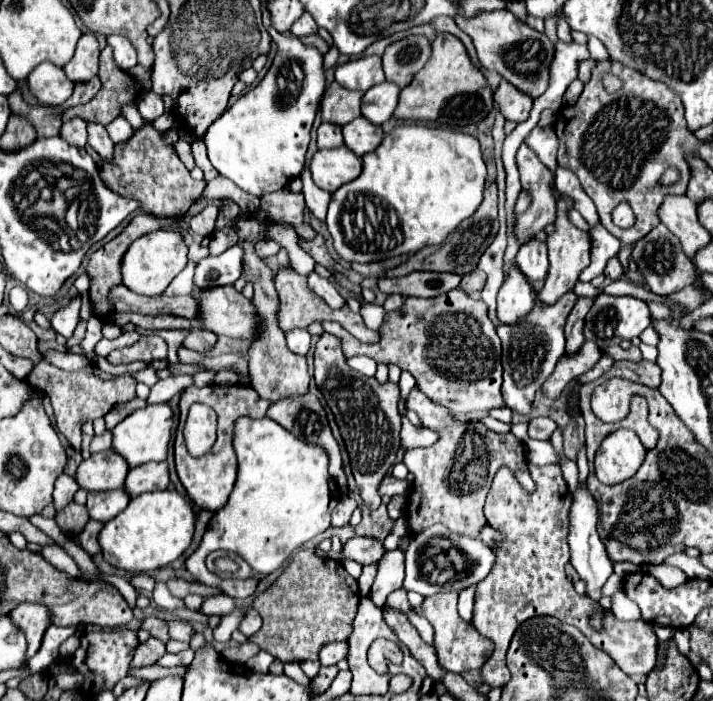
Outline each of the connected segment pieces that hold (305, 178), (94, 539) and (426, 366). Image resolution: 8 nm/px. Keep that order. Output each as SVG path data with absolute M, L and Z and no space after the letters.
M308 165L304 167L304 171L302 171L300 177L302 177L302 183L304 183L302 193L304 193L304 197L306 197L306 207L308 207L308 211L310 211L318 221L324 221L324 219L326 219L326 209L328 209L328 203L330 203L332 195L330 195L328 191L324 191L324 189L320 189L320 187L314 185L314 181L312 181L312 177L310 177Z
M90 519L84 527L84 531L78 535L78 545L88 553L88 555L96 555L100 551L100 545L98 545L98 533L102 531L102 523Z
M454 289L434 299L404 299L398 311L384 315L384 323L378 329L380 341L372 345L360 343L338 323L324 321L322 325L326 333L340 337L346 357L368 355L376 363L398 365L412 373L416 387L424 395L452 413L490 411L504 405L500 395L500 337L488 319L486 303L468 297L462 289Z

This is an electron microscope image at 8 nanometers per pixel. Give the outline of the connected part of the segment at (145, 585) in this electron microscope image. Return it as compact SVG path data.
M138 573L138 575L132 575L130 579L130 585L136 589L136 591L146 591L148 595L152 593L152 589L154 589L154 579L150 577L150 575L146 575L146 573Z

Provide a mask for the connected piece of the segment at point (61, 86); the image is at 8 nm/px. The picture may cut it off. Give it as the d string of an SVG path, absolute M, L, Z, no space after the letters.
M40 63L28 75L28 87L32 95L46 105L62 105L74 91L74 83L66 77L62 67L54 63Z

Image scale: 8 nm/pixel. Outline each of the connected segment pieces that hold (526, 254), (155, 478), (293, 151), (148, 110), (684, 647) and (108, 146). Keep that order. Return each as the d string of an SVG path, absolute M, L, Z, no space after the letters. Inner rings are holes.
M532 239L530 243L524 243L516 255L516 265L528 279L528 283L536 283L538 279L546 277L548 271L548 257L546 257L546 245Z
M166 461L146 463L144 467L134 467L128 471L124 489L128 491L130 497L138 497L138 495L148 493L148 491L166 489L168 483L170 483L170 475L168 475Z
M262 5L264 25L266 25L272 41L278 45L274 63L272 63L270 71L266 73L266 77L254 89L246 91L230 109L226 109L208 127L208 131L202 139L206 143L206 151L208 151L208 159L210 159L212 167L220 175L234 181L240 189L250 191L252 195L258 195L258 197L264 197L266 193L286 187L294 177L300 175L300 171L304 167L304 159L306 159L306 149L310 143L310 129L312 129L312 123L318 113L320 97L326 89L326 77L324 77L324 69L322 69L320 51L316 47L302 45L302 41L296 39L294 35L278 33L272 27L268 9L264 9L264 7L266 5Z
M152 91L141 95L137 108L142 118L151 122L166 112L162 97Z
M676 629L674 633L672 633L672 641L678 645L678 649L684 653L684 655L688 655L690 653L690 647L688 647L688 637L690 637L690 633L686 631L686 629Z
M88 125L88 145L102 157L102 161L112 161L114 157L114 143L110 143L110 137L106 135L104 127Z

